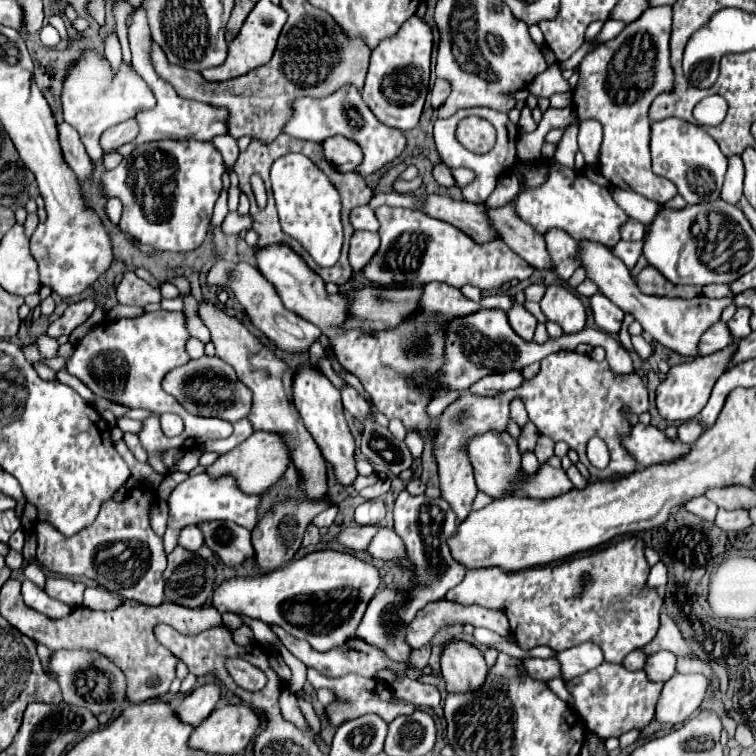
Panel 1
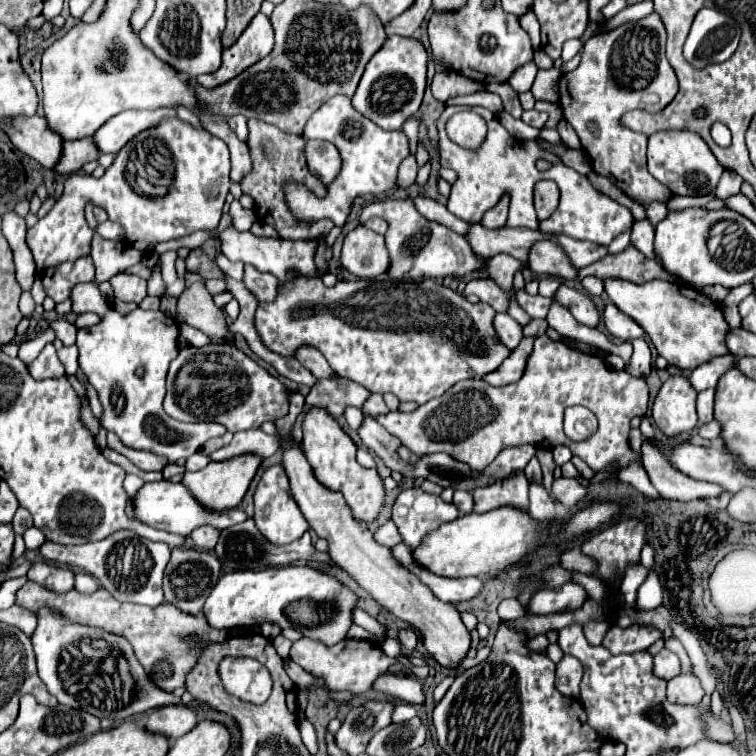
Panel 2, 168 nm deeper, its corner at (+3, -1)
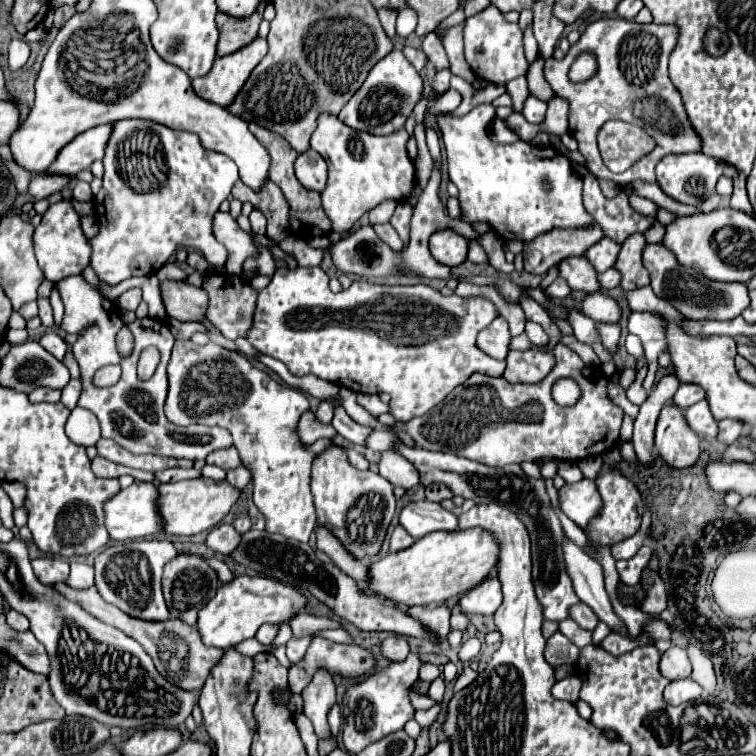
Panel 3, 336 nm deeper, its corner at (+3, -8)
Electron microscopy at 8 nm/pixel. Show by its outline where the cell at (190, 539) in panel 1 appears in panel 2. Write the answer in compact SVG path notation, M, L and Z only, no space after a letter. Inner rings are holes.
M202 525L192 531L192 539L198 549L212 551L216 547L216 541L220 539L220 531L216 531L212 525Z

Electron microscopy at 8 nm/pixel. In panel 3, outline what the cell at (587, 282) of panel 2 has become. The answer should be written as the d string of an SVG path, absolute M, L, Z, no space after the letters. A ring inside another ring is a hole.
M610 268L610 270L602 272L602 274L598 274L598 282L600 282L600 288L602 288L602 290L612 290L612 288L618 286L620 274L618 274L614 268Z

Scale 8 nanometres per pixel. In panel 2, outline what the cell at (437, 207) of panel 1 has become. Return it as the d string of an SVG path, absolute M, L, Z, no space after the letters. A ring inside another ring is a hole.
M470 225L468 243L480 257L492 257L498 253L508 253L528 267L528 253L540 239L556 239L550 233L536 233L532 229L486 229L482 225Z

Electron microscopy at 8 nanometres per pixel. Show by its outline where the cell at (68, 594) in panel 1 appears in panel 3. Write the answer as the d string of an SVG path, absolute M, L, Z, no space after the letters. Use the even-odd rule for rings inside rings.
M36 558L32 560L32 568L38 580L44 584L64 582L68 578L68 562L58 558Z

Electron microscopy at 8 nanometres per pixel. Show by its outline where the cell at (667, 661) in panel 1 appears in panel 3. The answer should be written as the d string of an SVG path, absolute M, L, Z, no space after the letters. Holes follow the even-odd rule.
M670 646L670 650L666 650L662 654L660 672L670 682L680 680L680 678L688 678L690 672L692 672L692 668L690 668L690 660L688 660L686 652L682 648L678 648L678 646Z

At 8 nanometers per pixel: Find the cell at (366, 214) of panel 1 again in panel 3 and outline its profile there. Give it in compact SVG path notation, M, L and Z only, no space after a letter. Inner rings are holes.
M374 224L374 232L378 234L380 240L384 240L388 246L392 246L392 250L402 250L402 240L400 236L396 236L396 230L390 224Z

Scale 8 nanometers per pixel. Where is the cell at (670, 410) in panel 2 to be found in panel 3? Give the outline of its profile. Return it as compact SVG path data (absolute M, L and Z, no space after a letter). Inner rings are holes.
M672 402L660 412L654 440L660 458L674 468L692 466L700 456L698 434L688 426L684 412Z

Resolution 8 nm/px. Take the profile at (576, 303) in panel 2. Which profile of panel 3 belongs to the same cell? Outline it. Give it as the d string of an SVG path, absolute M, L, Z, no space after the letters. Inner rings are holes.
M600 292L588 294L580 304L580 312L584 316L592 318L594 322L604 322L604 324L614 324L620 318L620 308L618 308L616 300L612 300L606 294L600 294Z

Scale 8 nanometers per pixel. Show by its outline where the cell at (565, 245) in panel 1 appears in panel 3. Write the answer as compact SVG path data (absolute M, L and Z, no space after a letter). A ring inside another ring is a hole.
M602 238L584 252L584 258L596 268L596 272L604 272L614 264L618 252L620 252L620 244L612 244L612 240Z

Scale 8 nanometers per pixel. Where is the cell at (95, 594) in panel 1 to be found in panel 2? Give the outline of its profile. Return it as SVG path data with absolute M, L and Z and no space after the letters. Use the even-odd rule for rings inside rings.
M76 571L74 573L74 587L82 593L94 593L98 589L98 581L94 577L90 577L90 573L84 573L84 571Z

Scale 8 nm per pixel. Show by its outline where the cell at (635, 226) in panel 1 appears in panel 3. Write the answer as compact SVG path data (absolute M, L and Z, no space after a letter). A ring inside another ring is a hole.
M646 244L642 260L650 272L656 296L664 300L668 298L668 302L690 320L732 320L750 304L746 284L720 284L708 280L700 272L692 272L690 268L676 264L676 256L672 256L672 252L668 252L668 248L662 244Z

